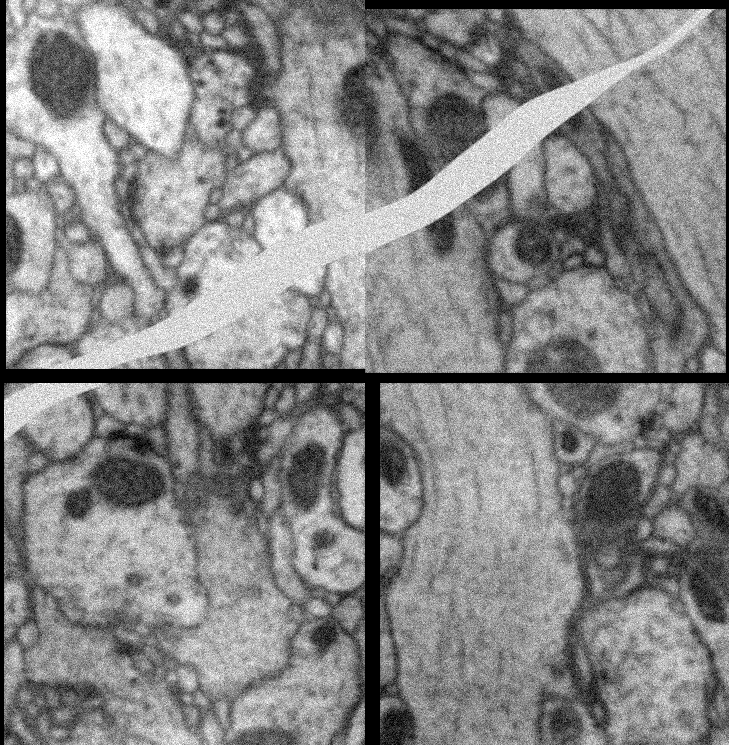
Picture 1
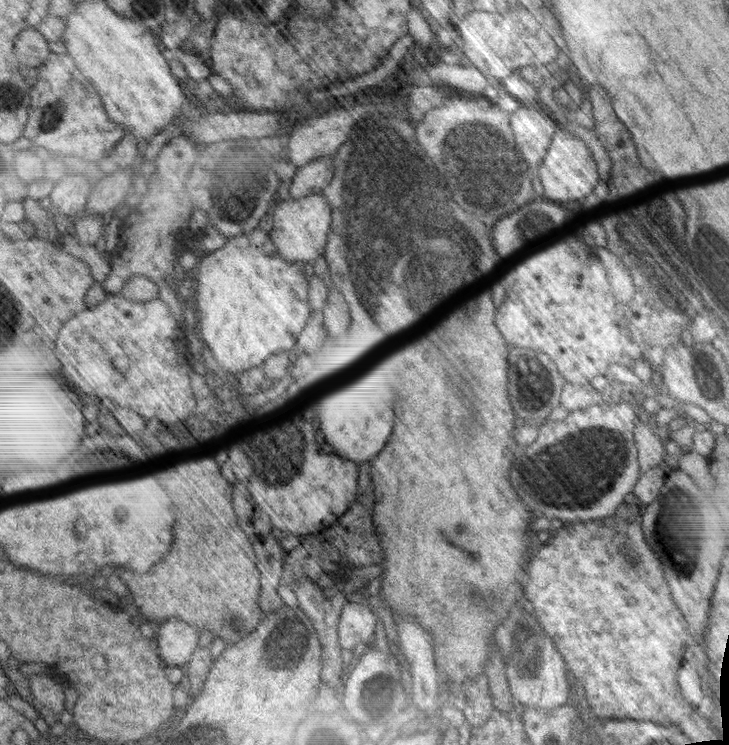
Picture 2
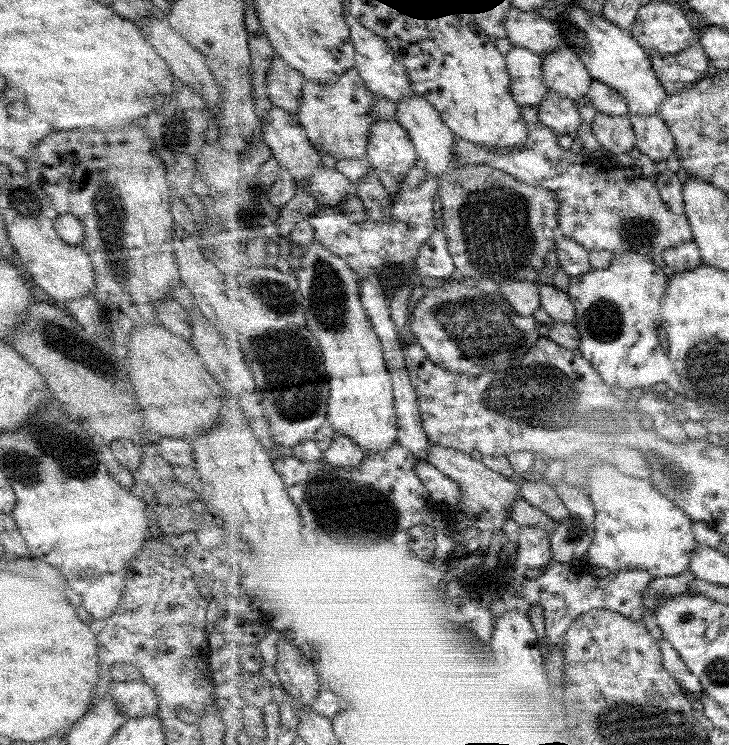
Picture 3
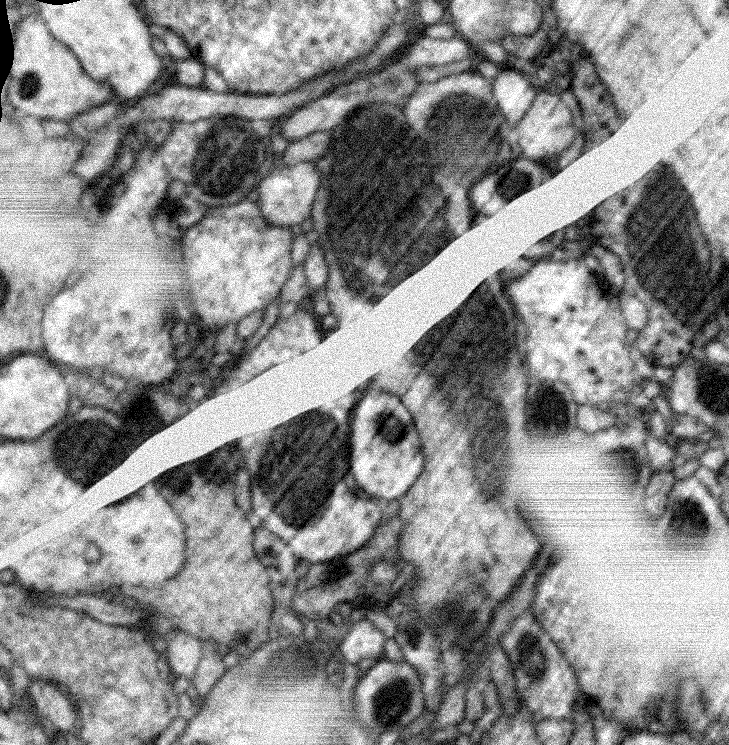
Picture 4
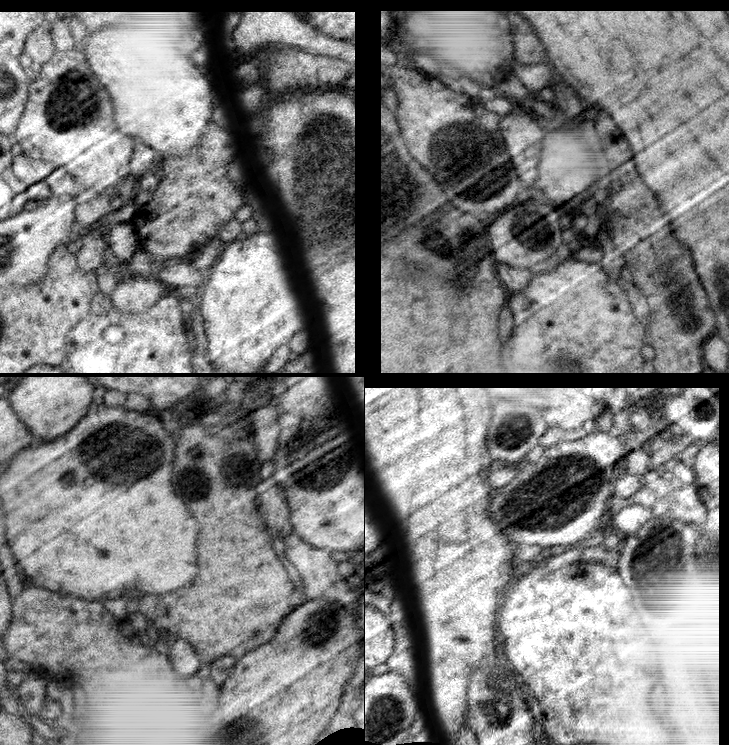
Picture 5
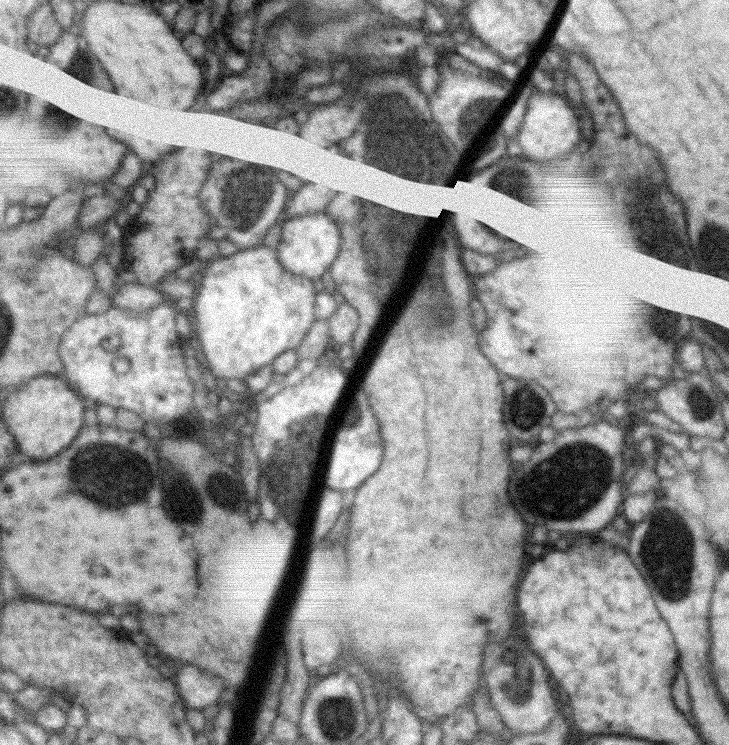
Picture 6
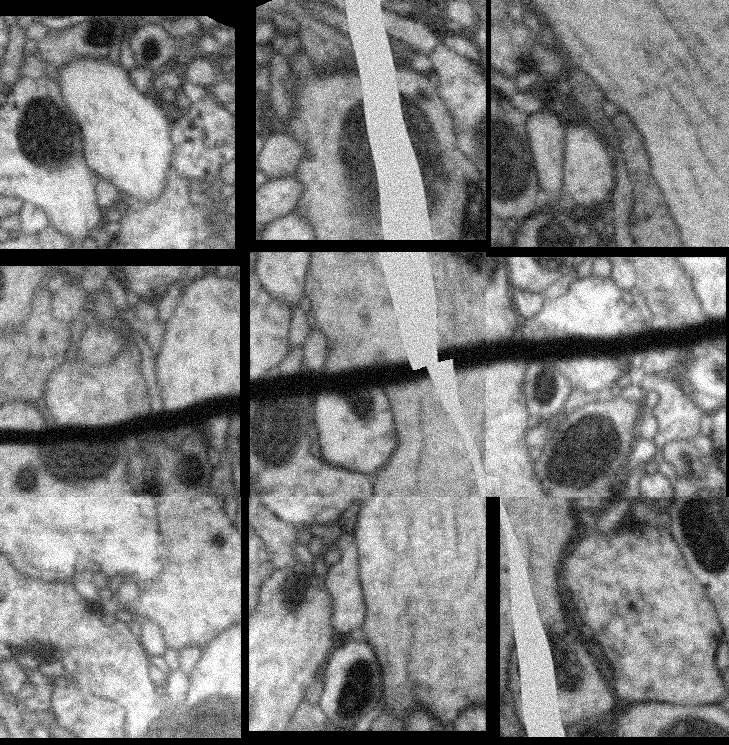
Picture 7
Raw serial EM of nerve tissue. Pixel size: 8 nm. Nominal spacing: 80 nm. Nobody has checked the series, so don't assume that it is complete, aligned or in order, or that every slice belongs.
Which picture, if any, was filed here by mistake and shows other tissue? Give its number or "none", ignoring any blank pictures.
3

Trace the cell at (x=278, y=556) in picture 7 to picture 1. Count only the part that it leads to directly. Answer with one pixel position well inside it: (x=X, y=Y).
(x=282, y=535)

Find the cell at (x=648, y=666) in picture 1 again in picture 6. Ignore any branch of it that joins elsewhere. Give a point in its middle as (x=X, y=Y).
(x=587, y=613)

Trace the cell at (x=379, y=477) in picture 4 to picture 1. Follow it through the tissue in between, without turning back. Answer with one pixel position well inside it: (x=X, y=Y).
(x=385, y=485)

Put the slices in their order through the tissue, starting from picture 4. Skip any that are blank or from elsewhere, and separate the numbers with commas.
4, 2, 6, 5, 7, 1

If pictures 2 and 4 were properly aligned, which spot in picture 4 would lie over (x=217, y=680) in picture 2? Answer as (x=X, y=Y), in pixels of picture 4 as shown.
(x=224, y=692)

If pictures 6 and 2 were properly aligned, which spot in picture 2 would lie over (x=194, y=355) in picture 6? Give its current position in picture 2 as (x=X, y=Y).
(x=192, y=354)

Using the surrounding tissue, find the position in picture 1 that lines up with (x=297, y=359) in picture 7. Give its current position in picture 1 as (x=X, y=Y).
(x=317, y=339)

